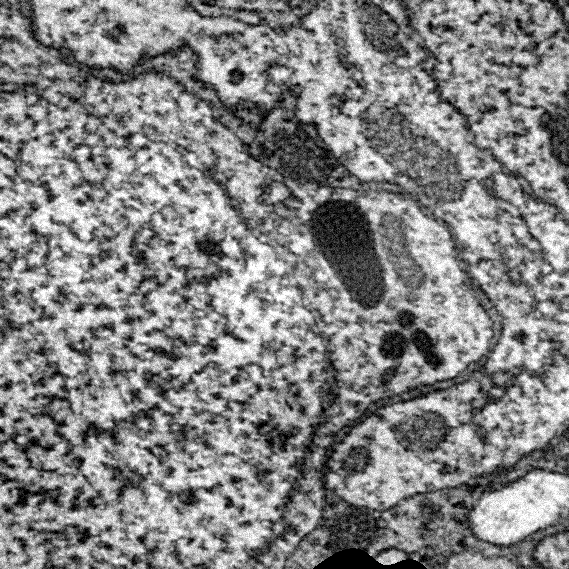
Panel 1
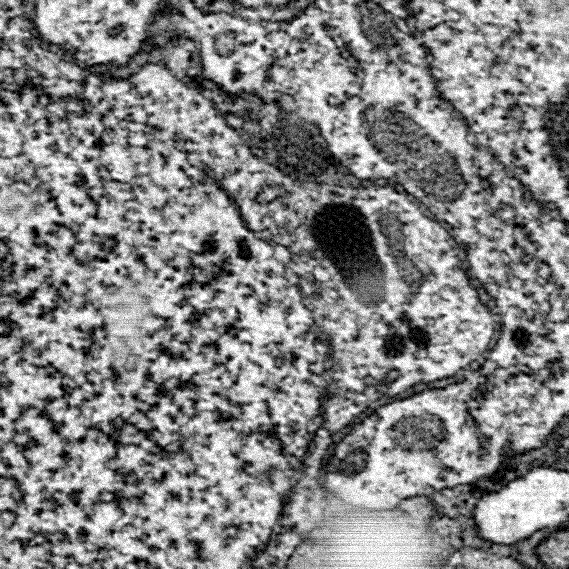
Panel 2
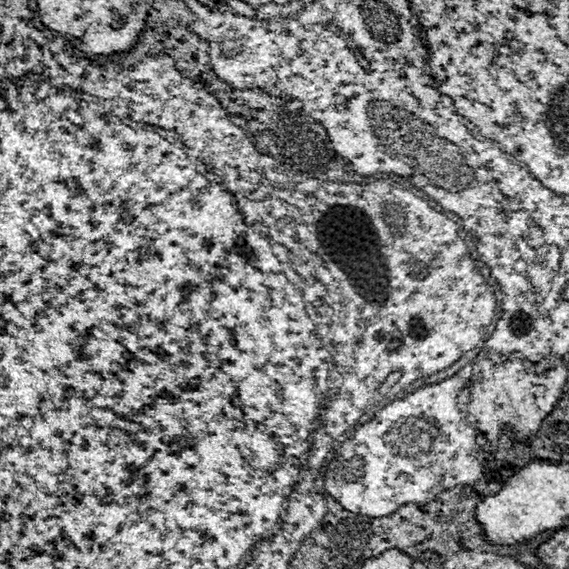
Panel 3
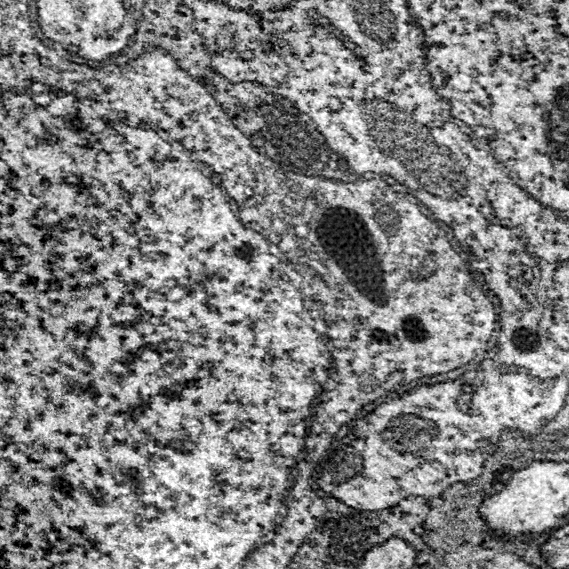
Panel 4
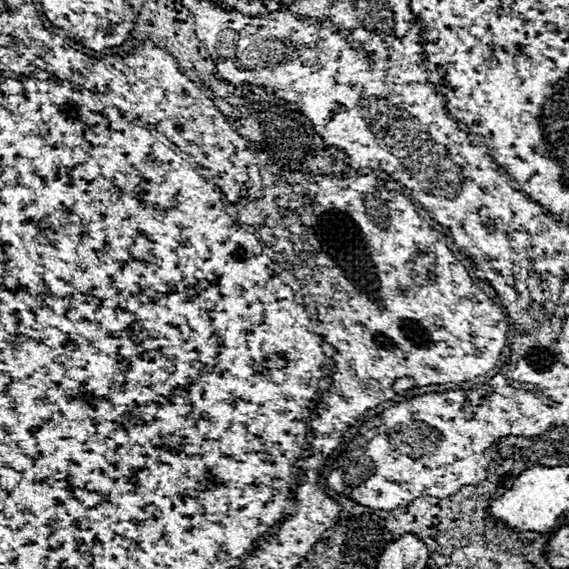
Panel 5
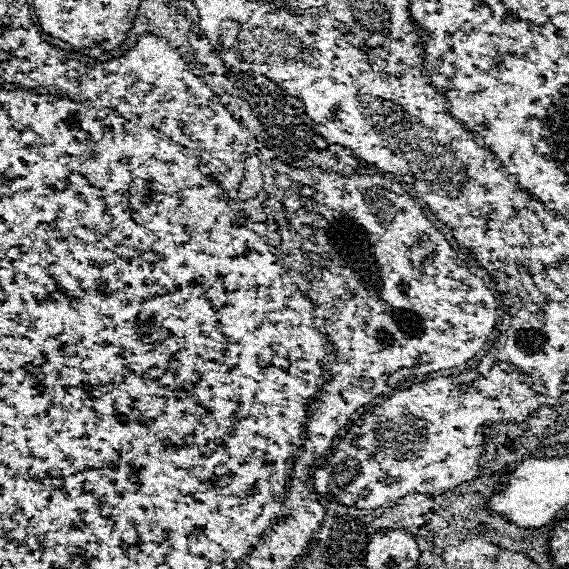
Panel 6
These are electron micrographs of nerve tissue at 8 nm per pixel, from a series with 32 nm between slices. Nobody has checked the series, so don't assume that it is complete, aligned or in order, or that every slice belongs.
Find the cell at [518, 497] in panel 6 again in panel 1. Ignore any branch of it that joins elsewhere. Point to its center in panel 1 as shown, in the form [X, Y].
[542, 500]

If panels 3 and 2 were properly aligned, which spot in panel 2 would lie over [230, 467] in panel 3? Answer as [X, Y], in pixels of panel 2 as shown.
[225, 475]

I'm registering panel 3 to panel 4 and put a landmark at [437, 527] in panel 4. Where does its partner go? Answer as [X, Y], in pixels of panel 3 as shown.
[435, 532]

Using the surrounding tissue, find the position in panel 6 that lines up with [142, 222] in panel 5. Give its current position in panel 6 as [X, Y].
[149, 222]

